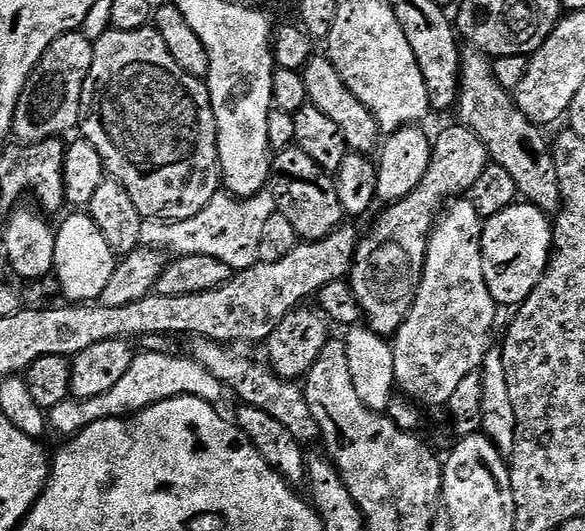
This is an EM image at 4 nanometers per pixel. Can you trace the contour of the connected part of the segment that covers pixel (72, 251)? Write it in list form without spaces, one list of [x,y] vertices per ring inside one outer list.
[[[83,210],[72,211],[72,216],[63,220],[63,225],[55,233],[56,252],[54,278],[59,279],[59,288],[63,291],[64,301],[72,305],[90,305],[103,295],[105,286],[113,278],[113,270],[117,263],[115,251],[105,242],[105,234],[97,230],[97,222],[93,222],[90,214]]]

